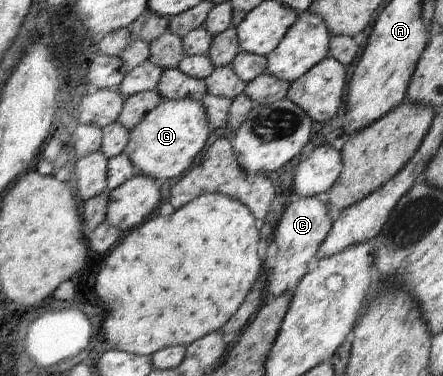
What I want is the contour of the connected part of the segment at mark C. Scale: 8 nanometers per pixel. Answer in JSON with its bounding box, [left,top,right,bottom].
[265,196,332,297]

